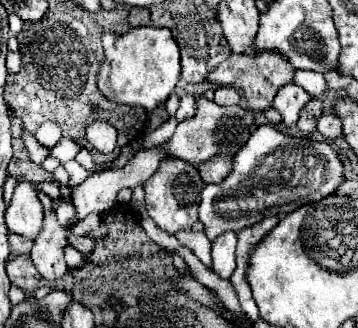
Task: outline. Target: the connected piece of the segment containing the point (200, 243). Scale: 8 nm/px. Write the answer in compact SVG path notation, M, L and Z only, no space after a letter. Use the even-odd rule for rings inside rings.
M180 230L175 236L182 245L190 248L205 266L212 268L211 242L203 231Z

